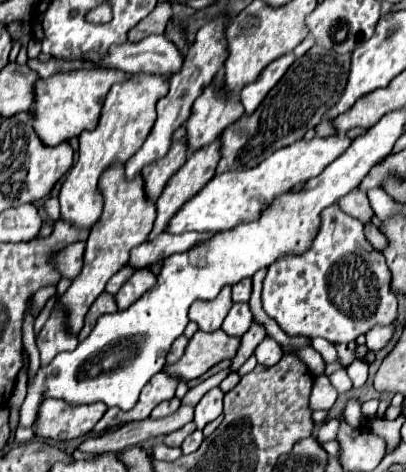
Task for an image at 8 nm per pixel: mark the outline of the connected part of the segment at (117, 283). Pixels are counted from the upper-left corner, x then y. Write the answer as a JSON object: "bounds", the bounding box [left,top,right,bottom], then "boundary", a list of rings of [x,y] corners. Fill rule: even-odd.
{"bounds":[105,265,137,293],"boundary":[[[125,265],[125,267],[123,267],[123,269],[121,269],[121,271],[119,271],[119,273],[117,273],[109,283],[107,283],[105,291],[107,291],[107,293],[117,293],[117,291],[123,287],[123,283],[125,283],[125,281],[135,273],[135,271],[137,271],[137,269],[131,269],[131,267]]]}

